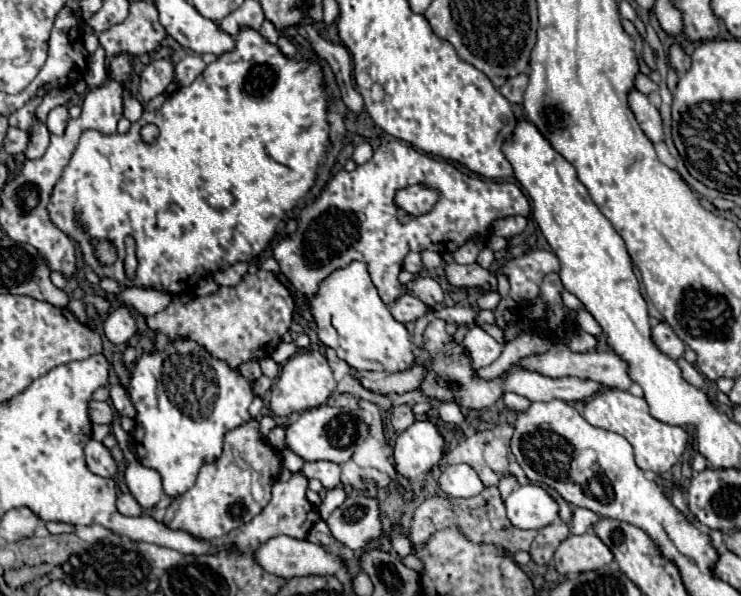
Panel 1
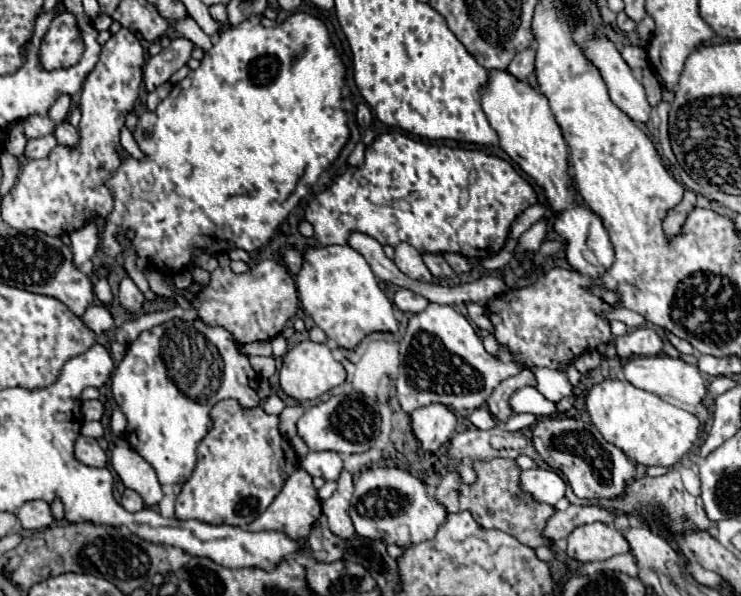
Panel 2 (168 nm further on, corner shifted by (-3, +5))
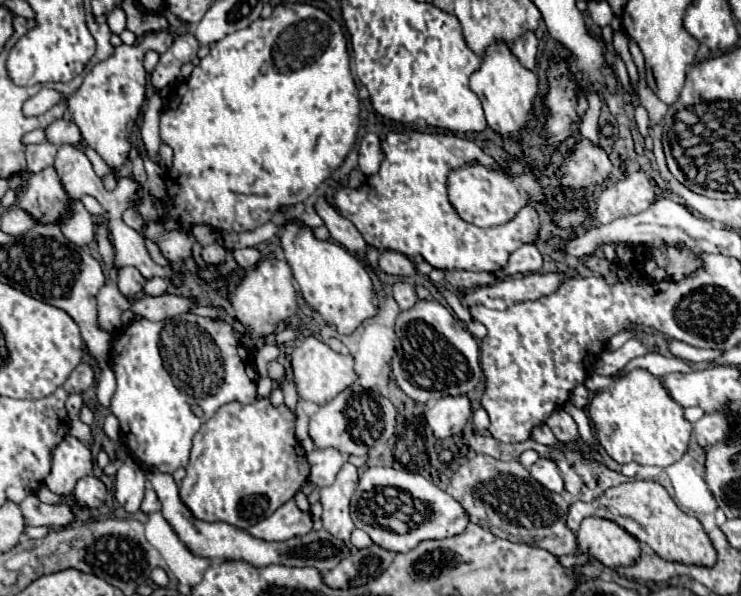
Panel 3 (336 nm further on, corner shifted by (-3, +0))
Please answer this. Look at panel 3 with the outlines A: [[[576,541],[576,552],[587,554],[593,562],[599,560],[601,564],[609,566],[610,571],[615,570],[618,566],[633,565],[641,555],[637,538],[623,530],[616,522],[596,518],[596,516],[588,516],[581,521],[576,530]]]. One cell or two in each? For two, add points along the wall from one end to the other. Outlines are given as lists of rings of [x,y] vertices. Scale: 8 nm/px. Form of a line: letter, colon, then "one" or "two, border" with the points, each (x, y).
A: one

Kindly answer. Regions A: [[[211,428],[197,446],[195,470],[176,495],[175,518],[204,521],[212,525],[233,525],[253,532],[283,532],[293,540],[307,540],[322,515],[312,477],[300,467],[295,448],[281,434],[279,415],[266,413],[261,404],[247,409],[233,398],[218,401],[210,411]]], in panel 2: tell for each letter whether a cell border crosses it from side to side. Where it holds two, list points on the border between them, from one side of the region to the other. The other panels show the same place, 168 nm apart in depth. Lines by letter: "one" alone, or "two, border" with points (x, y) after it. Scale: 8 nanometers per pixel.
A: two, border (299, 465), (284, 481), (283, 486), (266, 509), (247, 528)

